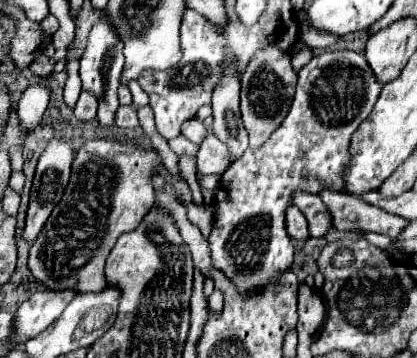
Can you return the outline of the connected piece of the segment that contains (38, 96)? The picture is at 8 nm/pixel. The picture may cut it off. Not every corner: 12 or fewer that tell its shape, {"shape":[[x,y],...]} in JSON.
{"shape":[[30,85],[18,101],[24,137],[40,125],[50,91]]}

